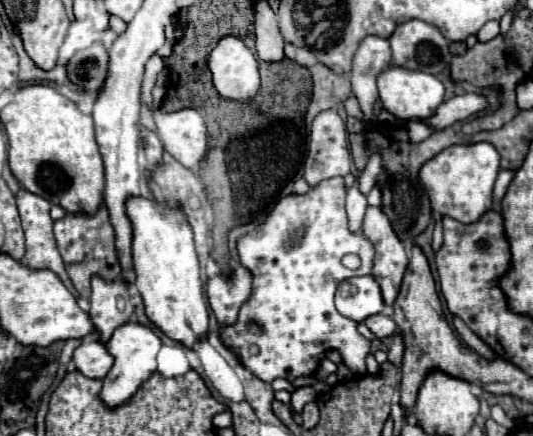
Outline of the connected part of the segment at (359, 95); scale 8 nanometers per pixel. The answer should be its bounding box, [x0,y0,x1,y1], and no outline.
[351,36,391,122]

